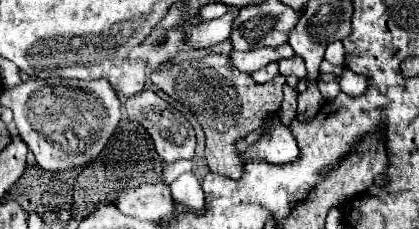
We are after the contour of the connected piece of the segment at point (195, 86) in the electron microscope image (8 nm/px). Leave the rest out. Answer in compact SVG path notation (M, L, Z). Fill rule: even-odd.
M206 54L204 58L192 62L168 66L160 72L152 72L150 80L170 98L178 100L182 106L194 112L196 118L200 118L206 132L206 162L210 172L222 176L234 176L238 172L238 178L242 178L242 168L246 166L246 160L236 150L238 140L250 132L256 132L256 128L262 128L270 118L276 116L284 100L282 88L286 84L284 76L276 76L272 82L262 86L254 84L250 74L238 72L232 66L228 54L220 54L220 62L216 54Z

